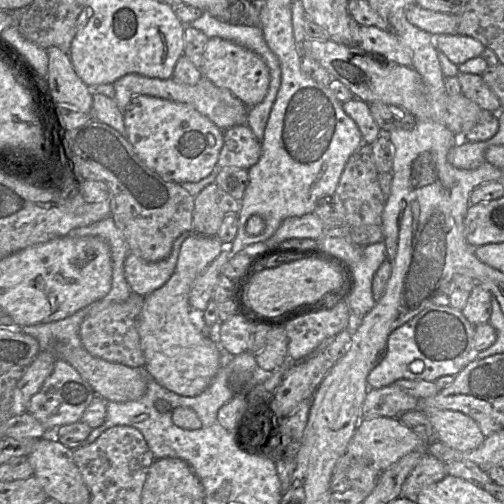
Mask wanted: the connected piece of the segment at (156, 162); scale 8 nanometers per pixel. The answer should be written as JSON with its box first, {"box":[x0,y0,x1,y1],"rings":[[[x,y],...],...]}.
{"box":[123,95,224,182],"rings":[[[139,95],[126,107],[123,120],[125,137],[139,159],[164,181],[198,182],[217,164],[224,131],[189,105]]]}

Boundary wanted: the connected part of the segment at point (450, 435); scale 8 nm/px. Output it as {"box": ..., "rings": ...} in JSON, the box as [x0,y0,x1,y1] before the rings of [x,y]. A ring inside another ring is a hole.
{"box":[425,410,484,451],"rings":[[[453,410],[425,412],[439,441],[450,448],[468,451],[478,448],[484,441],[478,424],[466,414]]]}

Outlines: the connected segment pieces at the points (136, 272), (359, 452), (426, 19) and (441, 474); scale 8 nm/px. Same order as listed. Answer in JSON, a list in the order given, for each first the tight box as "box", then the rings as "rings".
[{"box":[124,230,193,296],"rings":[[[192,230],[182,233],[172,245],[169,256],[158,262],[147,262],[129,253],[124,262],[124,274],[131,292],[146,296],[161,287],[173,274],[180,247],[193,234]]]},{"box":[346,417,427,470],"rings":[[[398,417],[361,419],[349,442],[346,454],[354,458],[368,458],[380,470],[386,470],[408,453],[427,445],[421,437],[405,426]]]},{"box":[406,3,458,35],"rings":[[[413,3],[406,10],[406,18],[411,24],[431,35],[458,34],[458,15],[427,10]]]},{"box":[400,452,446,502],"rings":[[[426,452],[402,485],[400,497],[416,502],[420,491],[446,477],[443,461]]]}]

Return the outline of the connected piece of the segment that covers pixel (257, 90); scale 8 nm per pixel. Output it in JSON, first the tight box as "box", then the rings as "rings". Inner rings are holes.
{"box":[199,37,269,107],"rings":[[[219,37],[208,40],[199,69],[202,77],[207,78],[218,87],[228,89],[248,107],[260,103],[269,88],[269,68],[263,59],[257,53],[243,46]]]}

